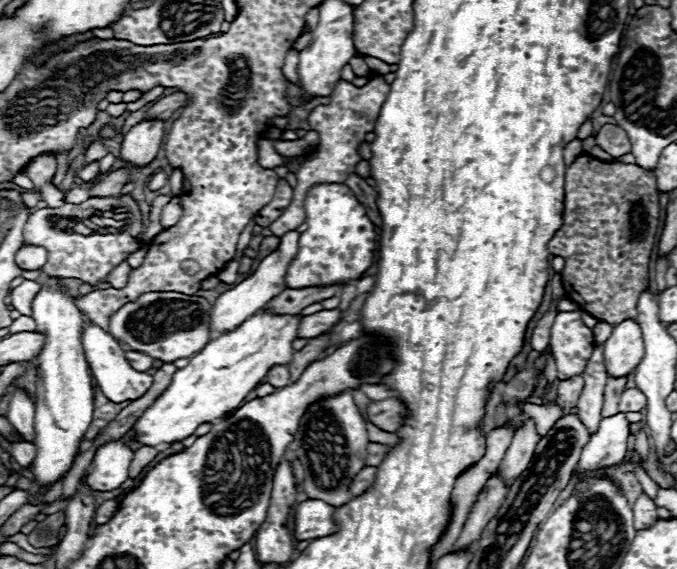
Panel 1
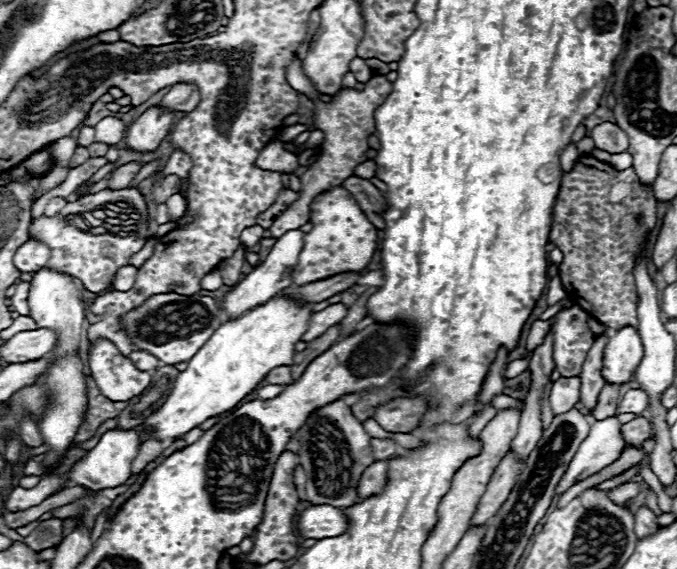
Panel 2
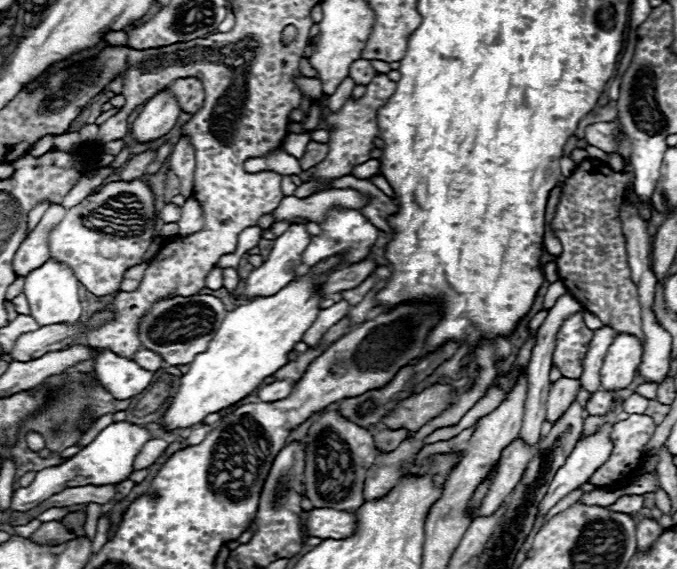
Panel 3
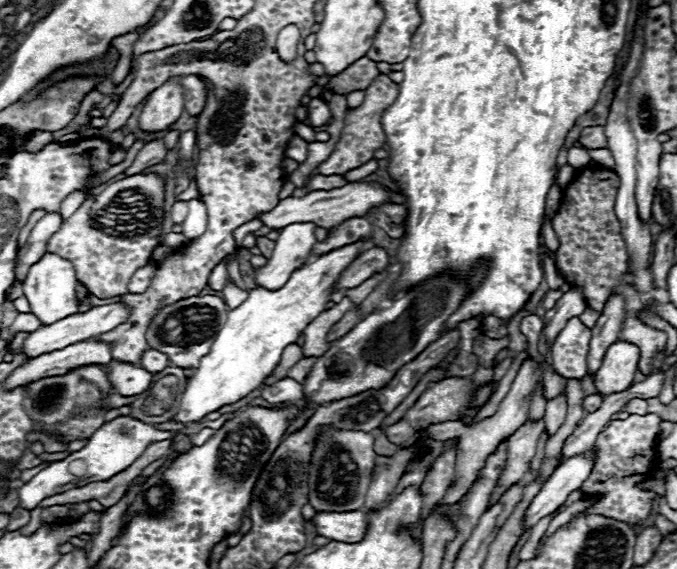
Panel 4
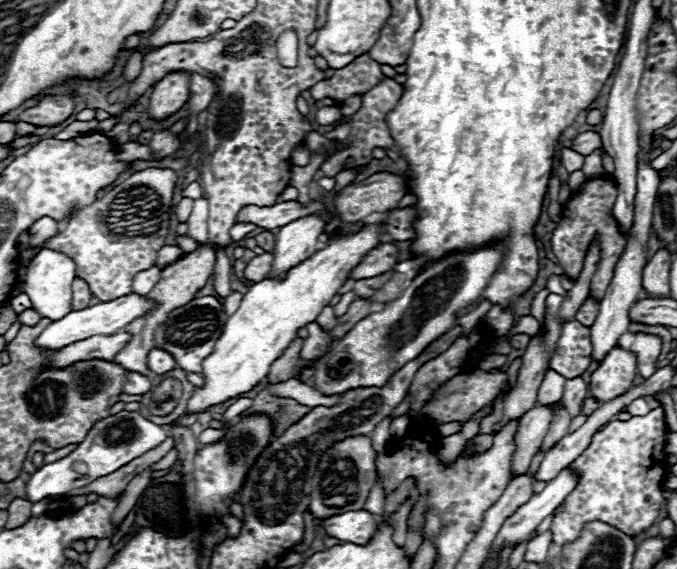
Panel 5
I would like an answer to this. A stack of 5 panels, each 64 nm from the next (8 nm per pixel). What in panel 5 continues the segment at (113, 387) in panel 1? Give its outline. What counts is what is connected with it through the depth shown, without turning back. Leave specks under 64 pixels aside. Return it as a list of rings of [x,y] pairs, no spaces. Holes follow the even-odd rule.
[[[128,370],[126,382],[124,382],[124,394],[144,394],[148,392],[148,388],[152,388],[152,382],[148,376]]]

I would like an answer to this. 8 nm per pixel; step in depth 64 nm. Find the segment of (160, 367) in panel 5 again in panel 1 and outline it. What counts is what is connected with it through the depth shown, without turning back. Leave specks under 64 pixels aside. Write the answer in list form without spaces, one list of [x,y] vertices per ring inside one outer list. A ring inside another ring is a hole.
[[[126,352],[128,356],[128,364],[132,364],[132,368],[136,368],[138,372],[148,372],[152,368],[154,358],[142,354],[142,352]]]

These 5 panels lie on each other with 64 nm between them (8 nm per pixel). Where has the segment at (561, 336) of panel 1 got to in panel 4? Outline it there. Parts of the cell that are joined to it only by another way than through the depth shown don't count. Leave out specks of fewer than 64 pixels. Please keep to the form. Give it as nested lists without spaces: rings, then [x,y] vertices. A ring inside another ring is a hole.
[[[578,316],[566,322],[552,346],[552,366],[560,376],[580,380],[586,374],[590,336],[590,328],[586,328]]]

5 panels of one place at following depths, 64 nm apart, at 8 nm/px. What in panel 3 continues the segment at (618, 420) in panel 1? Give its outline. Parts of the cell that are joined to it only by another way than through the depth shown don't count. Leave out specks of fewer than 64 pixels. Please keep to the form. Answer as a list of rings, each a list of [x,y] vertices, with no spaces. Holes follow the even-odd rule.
[[[606,422],[602,424],[602,428],[580,440],[574,448],[574,452],[568,456],[566,464],[556,472],[546,498],[540,504],[540,512],[538,516],[544,516],[560,498],[564,498],[568,492],[572,492],[574,488],[582,486],[584,482],[590,480],[590,476],[596,472],[596,468],[600,468],[600,464],[604,464],[614,448],[614,442],[610,438],[614,424]]]

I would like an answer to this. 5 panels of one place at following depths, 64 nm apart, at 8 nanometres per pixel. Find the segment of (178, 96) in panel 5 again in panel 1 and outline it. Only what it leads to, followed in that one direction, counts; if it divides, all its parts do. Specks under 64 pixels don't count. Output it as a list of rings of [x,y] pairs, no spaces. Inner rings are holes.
[[[148,120],[138,122],[124,138],[120,148],[120,158],[130,164],[132,168],[144,168],[148,166],[164,140],[164,122],[160,120]]]

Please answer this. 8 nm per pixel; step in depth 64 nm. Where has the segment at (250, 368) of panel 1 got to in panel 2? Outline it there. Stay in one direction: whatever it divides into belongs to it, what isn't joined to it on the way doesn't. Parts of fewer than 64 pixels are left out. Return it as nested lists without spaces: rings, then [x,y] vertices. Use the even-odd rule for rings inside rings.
[[[272,298],[262,306],[248,310],[238,320],[222,324],[214,336],[188,360],[188,368],[182,370],[162,406],[144,420],[148,438],[182,438],[204,420],[232,410],[246,394],[250,394],[266,374],[276,366],[290,366],[294,358],[294,344],[308,328],[310,304],[304,308],[294,306],[286,298]]]

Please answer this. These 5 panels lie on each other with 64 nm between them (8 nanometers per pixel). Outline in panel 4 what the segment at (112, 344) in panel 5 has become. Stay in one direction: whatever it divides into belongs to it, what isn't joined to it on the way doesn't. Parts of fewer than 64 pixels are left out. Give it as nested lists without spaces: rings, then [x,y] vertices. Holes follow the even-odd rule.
[[[94,340],[76,342],[62,350],[54,350],[28,360],[8,376],[4,388],[12,390],[18,386],[28,386],[32,380],[40,380],[44,376],[62,376],[64,372],[68,372],[70,368],[78,368],[80,364],[106,364],[110,360],[110,344]]]

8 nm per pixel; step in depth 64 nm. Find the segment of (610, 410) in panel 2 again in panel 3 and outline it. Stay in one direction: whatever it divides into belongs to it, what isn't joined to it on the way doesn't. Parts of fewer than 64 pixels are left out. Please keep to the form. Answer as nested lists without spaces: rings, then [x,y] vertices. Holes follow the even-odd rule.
[[[598,390],[588,400],[586,410],[588,410],[590,416],[604,416],[604,414],[608,414],[608,410],[612,406],[612,400],[614,400],[614,392],[612,390]]]

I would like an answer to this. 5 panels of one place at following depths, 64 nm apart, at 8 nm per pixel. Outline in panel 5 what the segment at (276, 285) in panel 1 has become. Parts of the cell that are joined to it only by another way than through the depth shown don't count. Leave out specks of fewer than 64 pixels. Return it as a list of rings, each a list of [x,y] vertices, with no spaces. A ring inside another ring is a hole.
[[[308,216],[294,220],[280,228],[276,234],[274,262],[268,278],[284,278],[288,268],[306,260],[318,248],[318,234],[324,230],[324,220],[318,216]]]

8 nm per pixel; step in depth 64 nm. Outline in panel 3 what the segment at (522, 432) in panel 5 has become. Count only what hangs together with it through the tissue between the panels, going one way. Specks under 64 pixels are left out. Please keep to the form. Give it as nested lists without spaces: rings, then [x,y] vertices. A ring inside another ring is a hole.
[[[514,440],[508,448],[504,448],[496,476],[492,478],[488,492],[478,508],[478,516],[490,516],[492,512],[496,512],[496,508],[500,508],[500,504],[520,482],[530,458],[532,458],[532,448],[528,448],[522,440]]]

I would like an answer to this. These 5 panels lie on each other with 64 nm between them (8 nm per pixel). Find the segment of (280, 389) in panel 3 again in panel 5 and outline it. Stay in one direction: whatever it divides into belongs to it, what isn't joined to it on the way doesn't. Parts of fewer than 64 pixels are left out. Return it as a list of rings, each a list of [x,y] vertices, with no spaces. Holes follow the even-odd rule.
[[[290,378],[286,382],[278,382],[278,384],[268,384],[266,388],[276,398],[294,398],[296,402],[300,402],[304,406],[310,406],[310,408],[320,406],[320,404],[334,406],[334,404],[340,402],[340,396],[322,396],[312,386],[308,386],[308,384],[304,384],[296,378]]]

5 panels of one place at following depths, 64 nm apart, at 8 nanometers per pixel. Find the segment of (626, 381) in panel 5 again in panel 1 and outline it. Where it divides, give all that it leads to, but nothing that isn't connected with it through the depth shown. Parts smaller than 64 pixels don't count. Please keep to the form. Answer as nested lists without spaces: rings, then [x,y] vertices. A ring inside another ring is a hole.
[[[624,320],[612,328],[610,338],[604,344],[606,372],[614,378],[632,374],[644,356],[642,330],[634,320]]]

